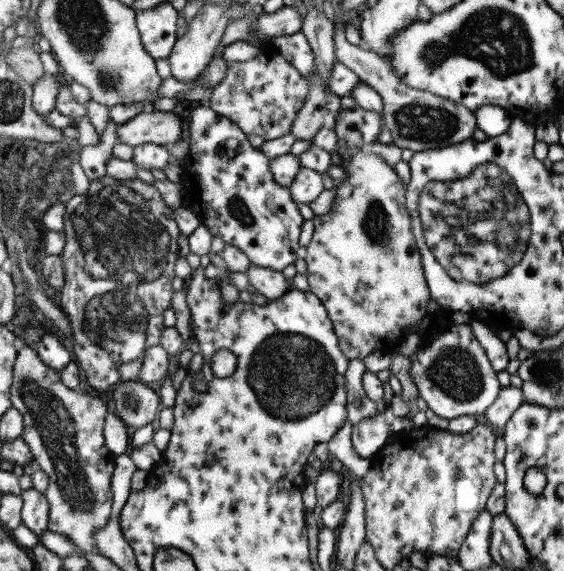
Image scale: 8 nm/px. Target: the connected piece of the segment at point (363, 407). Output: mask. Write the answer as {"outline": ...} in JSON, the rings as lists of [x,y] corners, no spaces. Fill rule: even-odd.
{"outline":[[[350,359],[347,378],[348,421],[357,424],[366,417],[372,417],[378,413],[378,406],[369,398],[365,391],[363,376],[369,371],[361,359]]]}

